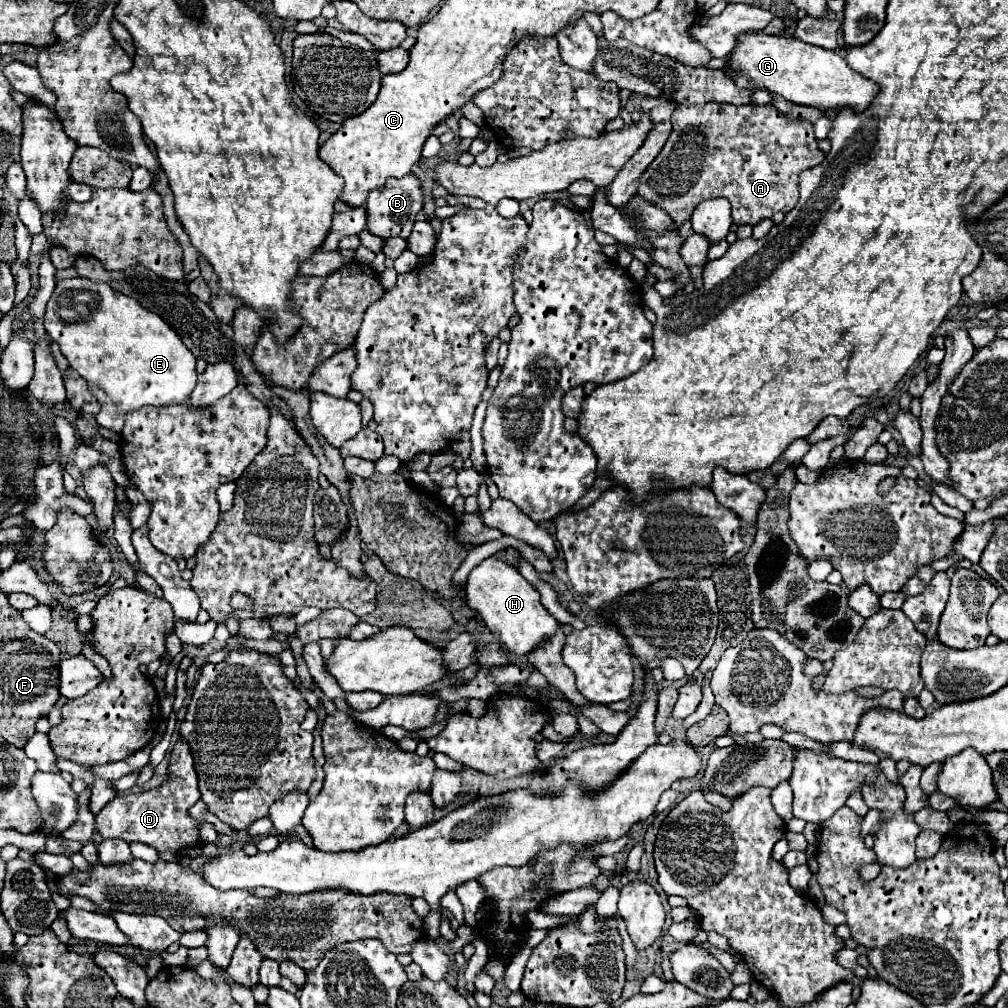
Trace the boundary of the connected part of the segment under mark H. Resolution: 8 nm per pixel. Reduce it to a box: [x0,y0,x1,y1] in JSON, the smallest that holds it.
[466,555,560,661]

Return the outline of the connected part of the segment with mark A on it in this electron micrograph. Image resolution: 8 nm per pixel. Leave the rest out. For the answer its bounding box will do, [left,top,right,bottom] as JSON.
[638,103,826,227]

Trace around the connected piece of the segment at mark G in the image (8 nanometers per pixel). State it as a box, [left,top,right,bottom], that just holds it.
[724,35,880,113]

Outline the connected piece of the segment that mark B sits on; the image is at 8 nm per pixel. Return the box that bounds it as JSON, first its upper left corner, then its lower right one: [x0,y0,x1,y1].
[366,173,424,239]

